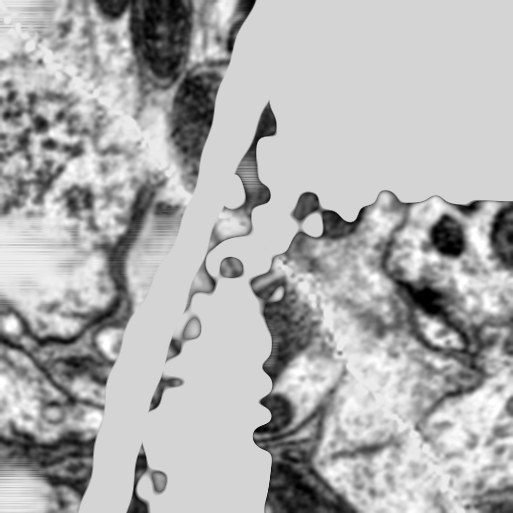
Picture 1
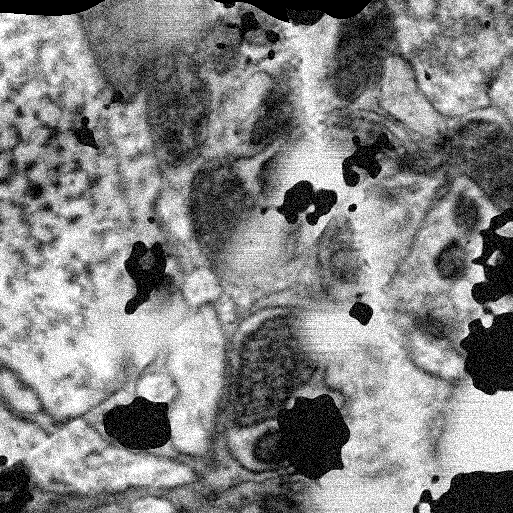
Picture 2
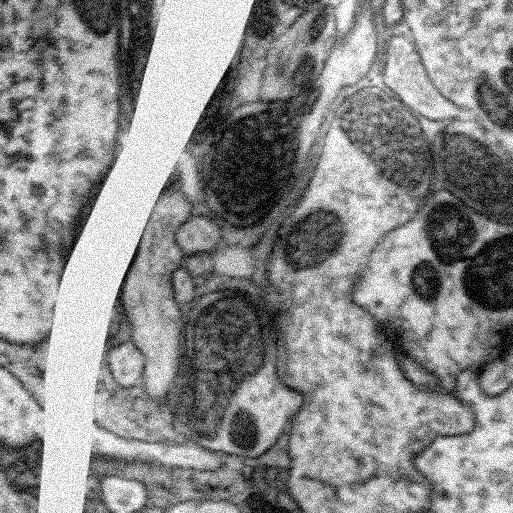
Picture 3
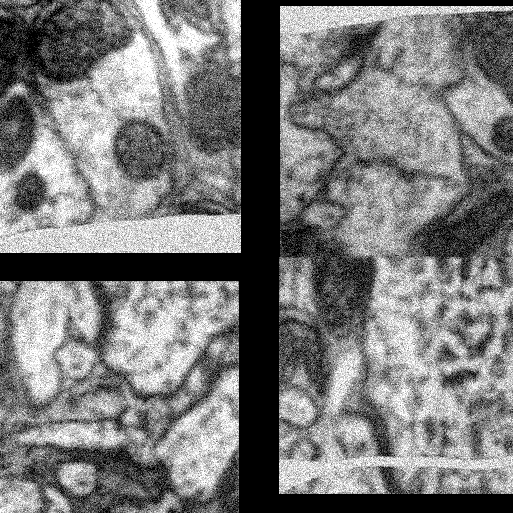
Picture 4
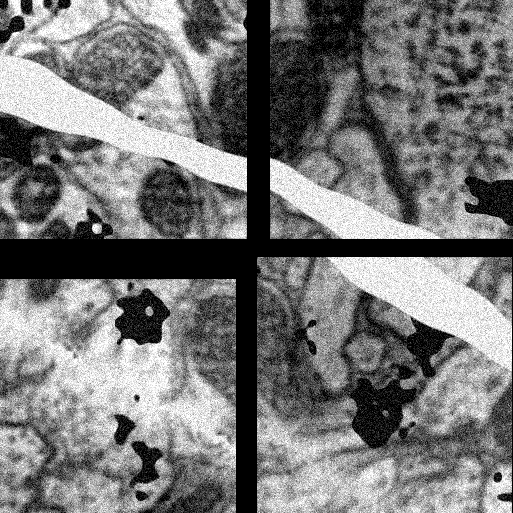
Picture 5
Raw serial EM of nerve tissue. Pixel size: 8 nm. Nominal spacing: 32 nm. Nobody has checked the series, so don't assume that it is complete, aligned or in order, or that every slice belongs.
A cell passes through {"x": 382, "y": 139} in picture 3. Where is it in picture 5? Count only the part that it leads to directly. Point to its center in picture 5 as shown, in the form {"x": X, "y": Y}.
{"x": 127, "y": 99}

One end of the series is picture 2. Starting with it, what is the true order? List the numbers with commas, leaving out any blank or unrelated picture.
2, 1, 4, 5, 3

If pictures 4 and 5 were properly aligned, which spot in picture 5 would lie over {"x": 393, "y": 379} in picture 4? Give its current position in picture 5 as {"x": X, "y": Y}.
{"x": 389, "y": 97}

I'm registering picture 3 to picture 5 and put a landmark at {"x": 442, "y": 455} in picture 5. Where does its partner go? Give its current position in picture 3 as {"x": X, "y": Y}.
{"x": 16, "y": 471}

